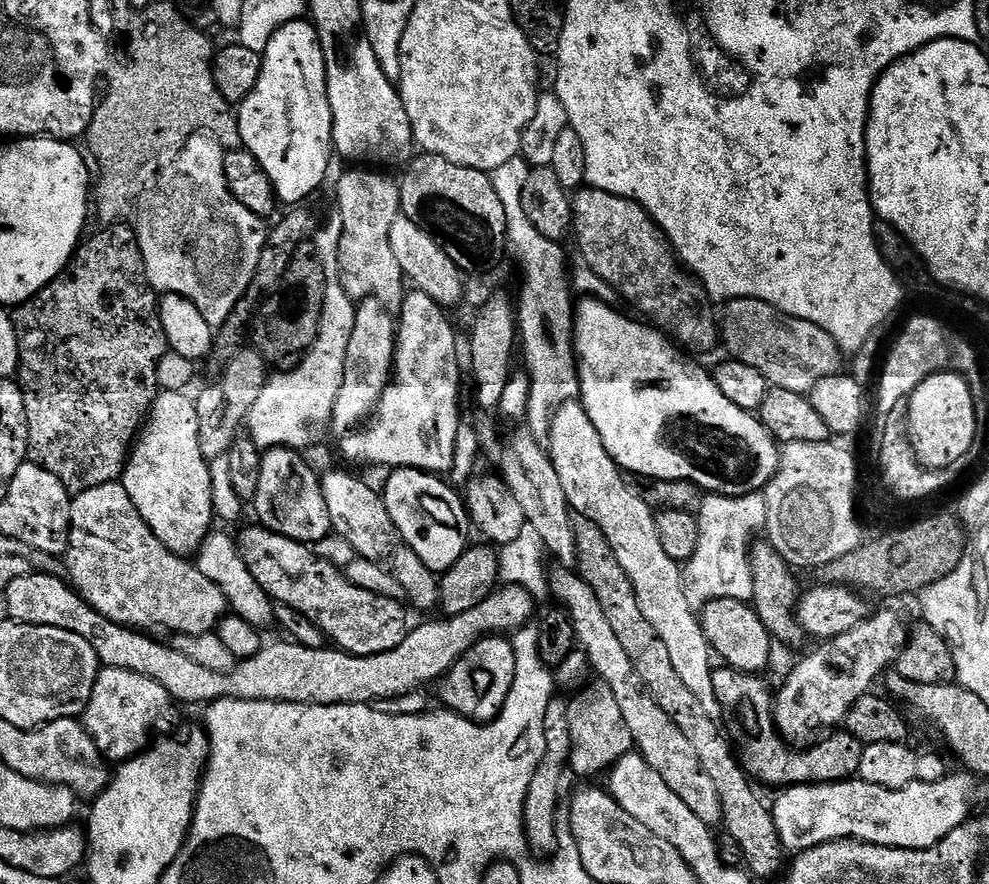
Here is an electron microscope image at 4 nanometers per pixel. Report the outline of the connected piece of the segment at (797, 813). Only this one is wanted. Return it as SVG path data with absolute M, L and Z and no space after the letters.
M948 774L938 783L912 781L903 789L879 787L859 778L834 783L789 785L772 804L773 820L781 845L794 854L830 841L855 839L866 844L886 845L888 848L932 848L948 833L961 827L968 816L970 784L962 776Z

